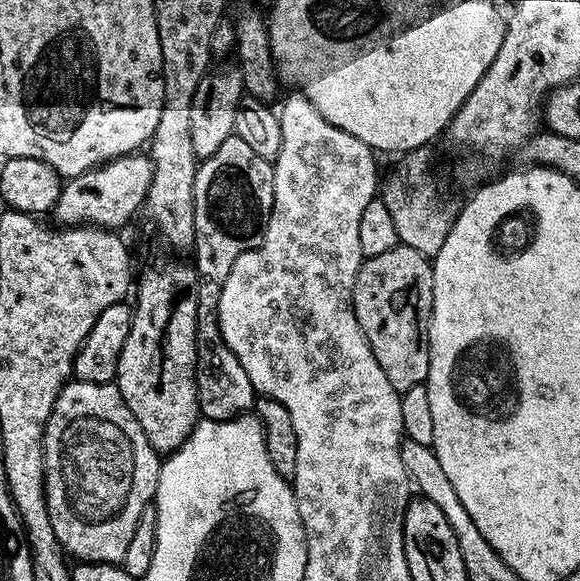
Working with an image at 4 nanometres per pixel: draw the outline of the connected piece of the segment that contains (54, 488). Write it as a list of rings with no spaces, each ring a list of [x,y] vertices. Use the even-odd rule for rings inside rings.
[[[66,383],[46,423],[42,445],[48,514],[63,549],[78,562],[118,564],[136,534],[140,514],[151,507],[158,490],[160,456],[132,418],[117,383]]]

